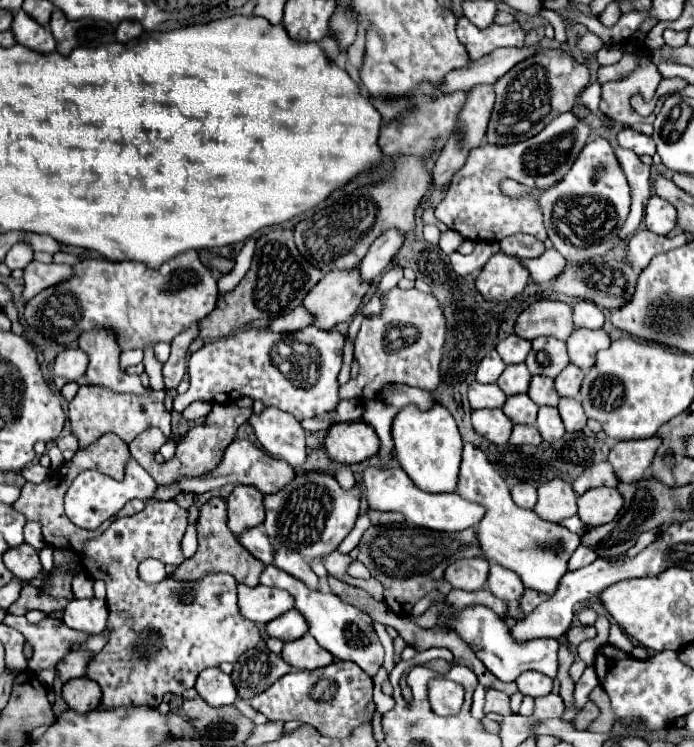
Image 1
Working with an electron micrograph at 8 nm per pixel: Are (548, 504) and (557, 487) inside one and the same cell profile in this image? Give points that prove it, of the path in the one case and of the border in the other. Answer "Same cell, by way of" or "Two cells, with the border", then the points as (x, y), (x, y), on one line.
Same cell, by way of (555, 496)

